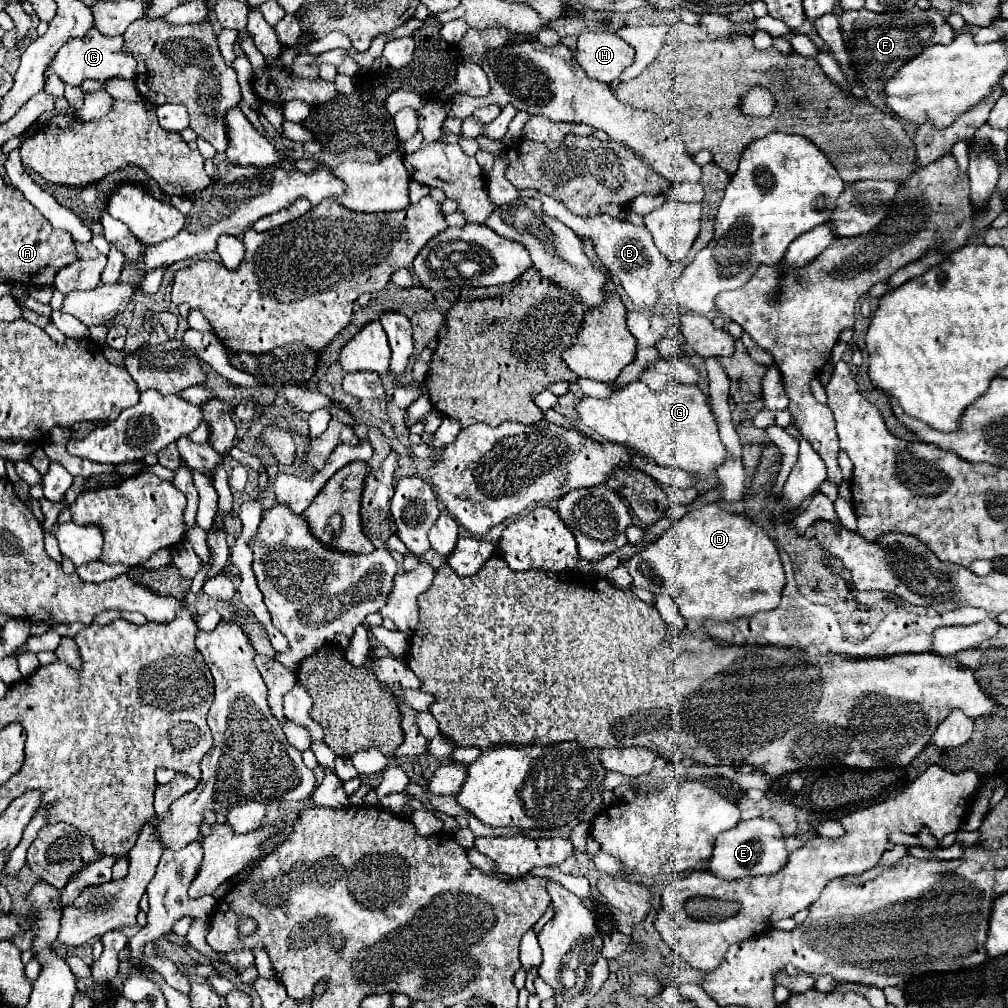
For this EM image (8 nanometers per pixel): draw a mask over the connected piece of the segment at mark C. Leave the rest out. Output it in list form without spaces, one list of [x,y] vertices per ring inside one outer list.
[[[89,29],[85,37],[69,41],[63,45],[53,61],[47,65],[47,69],[61,77],[65,85],[83,85],[87,79],[99,79],[107,81],[111,77],[125,77],[135,79],[135,57],[123,49],[125,39],[123,37],[103,37],[97,29]]]

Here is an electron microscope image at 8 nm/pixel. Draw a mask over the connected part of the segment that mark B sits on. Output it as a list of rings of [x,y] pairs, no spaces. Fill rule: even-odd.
[[[521,189],[519,197],[523,199],[539,199],[543,203],[543,213],[567,223],[577,235],[589,237],[595,243],[597,255],[601,257],[603,265],[609,269],[613,277],[617,277],[627,291],[629,299],[637,307],[651,307],[657,303],[657,293],[659,293],[659,283],[665,281],[671,275],[671,263],[663,253],[655,247],[651,233],[645,227],[635,227],[623,219],[615,219],[611,215],[597,215],[597,217],[577,217],[571,211],[565,209],[565,205],[551,195],[545,195],[535,189]]]

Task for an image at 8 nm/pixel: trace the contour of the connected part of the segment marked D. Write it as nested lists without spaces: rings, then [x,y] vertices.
[[[705,505],[675,521],[647,549],[627,561],[633,585],[673,599],[691,631],[705,631],[705,621],[735,621],[771,611],[781,601],[785,573],[779,551],[753,521]]]

